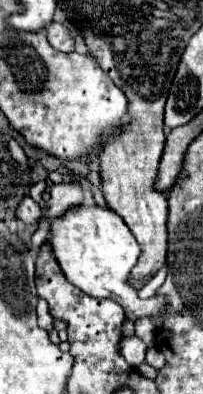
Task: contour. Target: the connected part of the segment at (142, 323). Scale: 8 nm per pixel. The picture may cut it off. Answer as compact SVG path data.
M140 318L134 322L135 335L145 341L147 345L155 345L156 338L156 326L152 319L149 318Z

